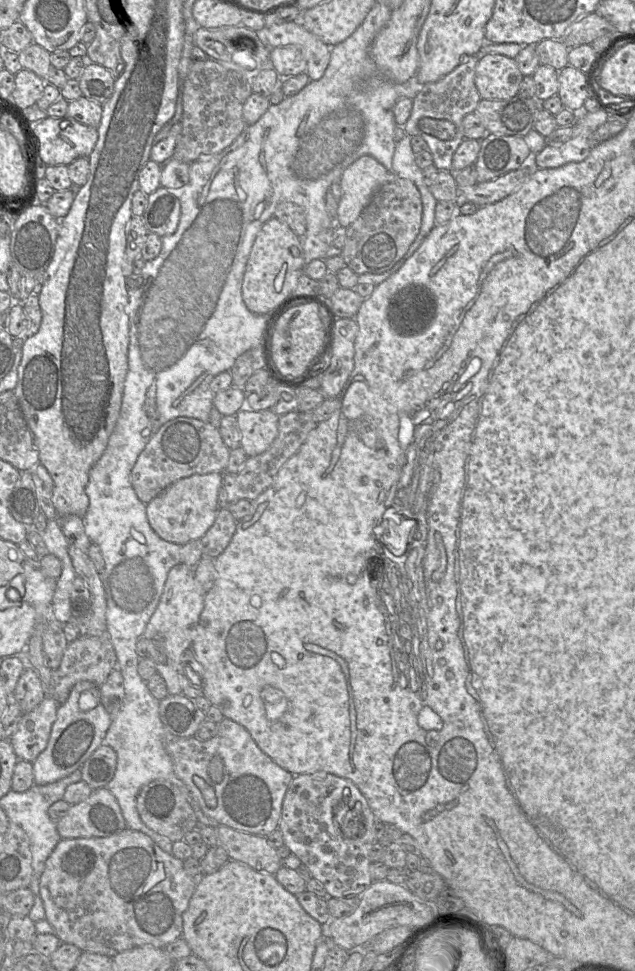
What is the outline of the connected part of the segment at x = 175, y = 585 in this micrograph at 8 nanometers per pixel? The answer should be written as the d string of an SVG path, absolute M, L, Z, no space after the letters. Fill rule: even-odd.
M184 563L177 564L168 573L159 604L141 637L148 640L149 657L154 661L157 673L164 679L169 695L182 695L180 659L187 649L191 649L204 608L204 596L195 580L194 568Z

